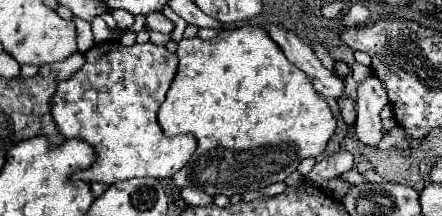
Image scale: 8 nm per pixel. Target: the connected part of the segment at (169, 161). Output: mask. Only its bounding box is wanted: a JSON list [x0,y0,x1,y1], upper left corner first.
[51,41,197,185]

